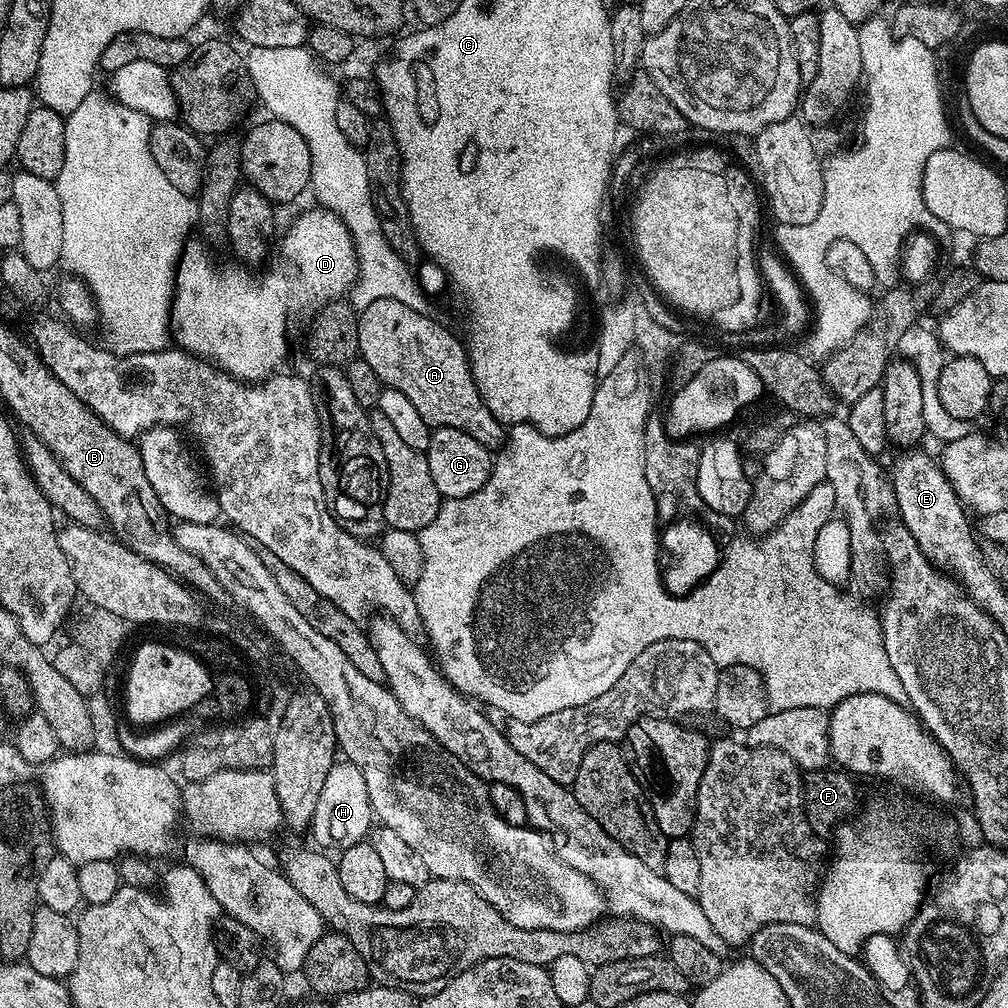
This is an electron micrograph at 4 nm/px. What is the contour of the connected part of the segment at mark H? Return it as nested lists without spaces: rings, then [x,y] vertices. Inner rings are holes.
[[[347,762],[333,764],[330,774],[326,774],[326,782],[322,785],[322,795],[318,798],[318,806],[314,806],[314,818],[310,825],[310,833],[312,832],[313,838],[317,840],[315,843],[324,850],[349,848],[361,843],[367,837],[364,835],[367,834],[371,824],[374,824],[374,817],[370,806],[370,794],[366,794],[366,778],[362,778],[362,770],[358,770],[358,766]]]

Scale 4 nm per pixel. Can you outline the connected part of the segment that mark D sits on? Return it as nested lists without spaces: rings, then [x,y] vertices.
[[[313,206],[304,212],[284,232],[280,249],[271,257],[272,269],[264,277],[255,276],[243,263],[216,264],[208,253],[209,245],[200,238],[190,238],[184,244],[176,267],[176,287],[172,289],[172,318],[170,336],[175,347],[205,362],[211,362],[229,376],[245,382],[263,382],[277,371],[288,352],[288,340],[284,331],[288,328],[288,316],[308,316],[319,313],[328,304],[339,301],[351,293],[358,275],[356,271],[356,247],[350,230],[333,212]]]

